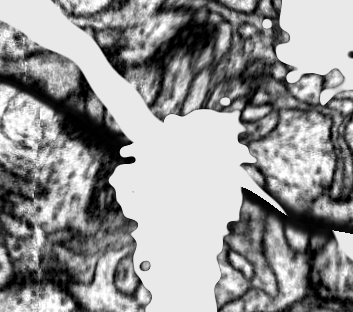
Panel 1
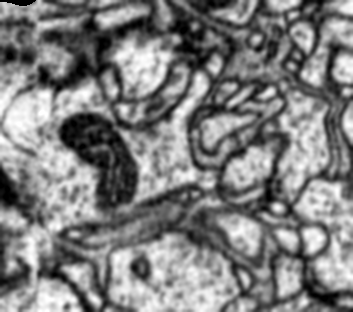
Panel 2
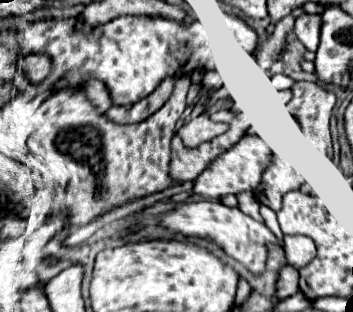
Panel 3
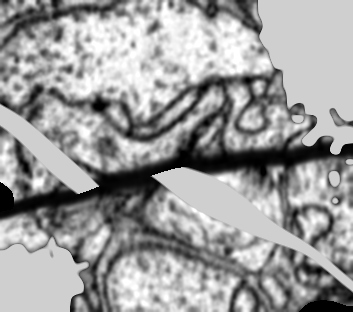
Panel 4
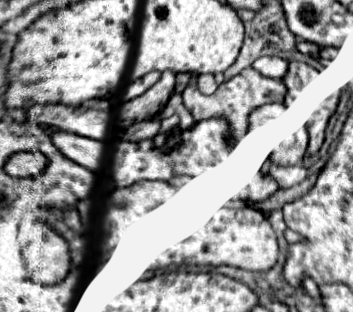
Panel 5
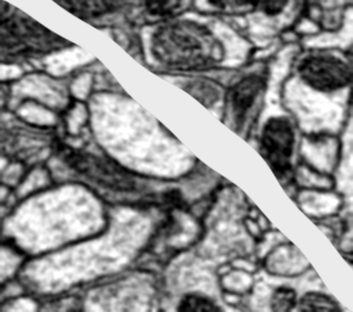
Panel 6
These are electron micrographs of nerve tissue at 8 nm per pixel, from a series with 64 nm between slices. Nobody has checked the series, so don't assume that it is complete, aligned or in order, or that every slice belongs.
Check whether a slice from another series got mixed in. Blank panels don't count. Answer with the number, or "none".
6

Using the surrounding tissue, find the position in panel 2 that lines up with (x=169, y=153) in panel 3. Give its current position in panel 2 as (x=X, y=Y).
(x=189, y=146)

